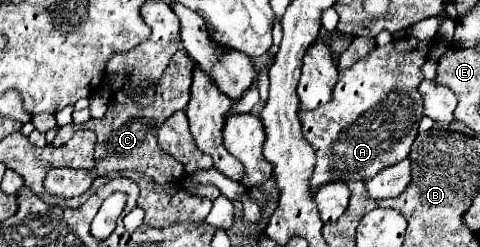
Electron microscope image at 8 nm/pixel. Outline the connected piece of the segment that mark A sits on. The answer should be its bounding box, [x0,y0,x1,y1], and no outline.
[300,36,424,192]

